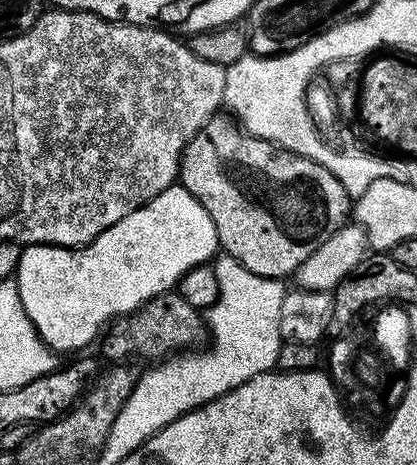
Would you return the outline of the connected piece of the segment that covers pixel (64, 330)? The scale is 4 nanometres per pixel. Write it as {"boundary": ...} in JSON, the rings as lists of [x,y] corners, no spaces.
{"boundary":[[[175,185],[128,213],[128,217],[120,217],[116,225],[104,229],[91,243],[81,247],[54,247],[50,243],[23,246],[16,282],[24,313],[34,322],[38,336],[51,352],[78,351],[97,337],[102,323],[117,321],[150,299],[173,292],[191,269],[209,264],[219,251],[216,225],[208,209],[204,209],[186,187]]]}

